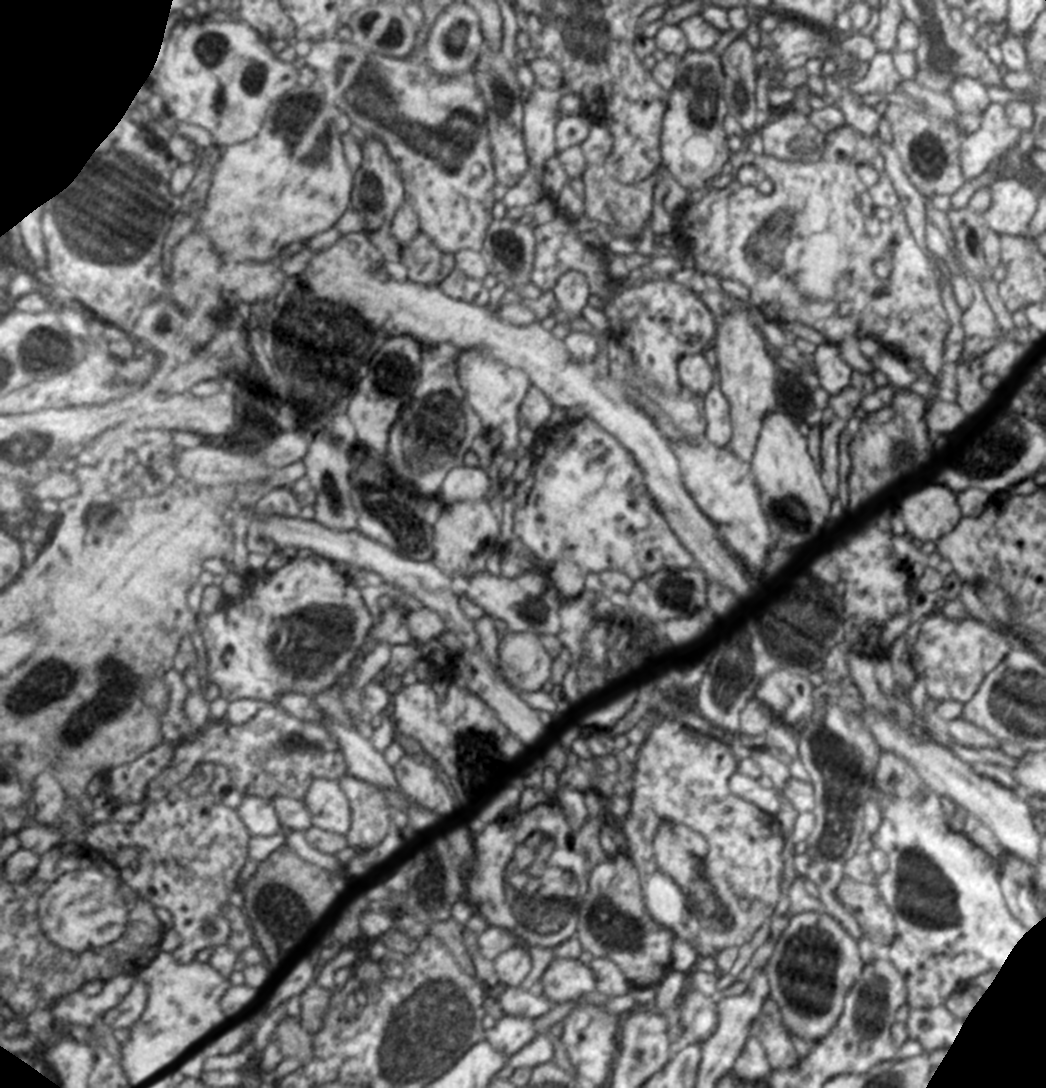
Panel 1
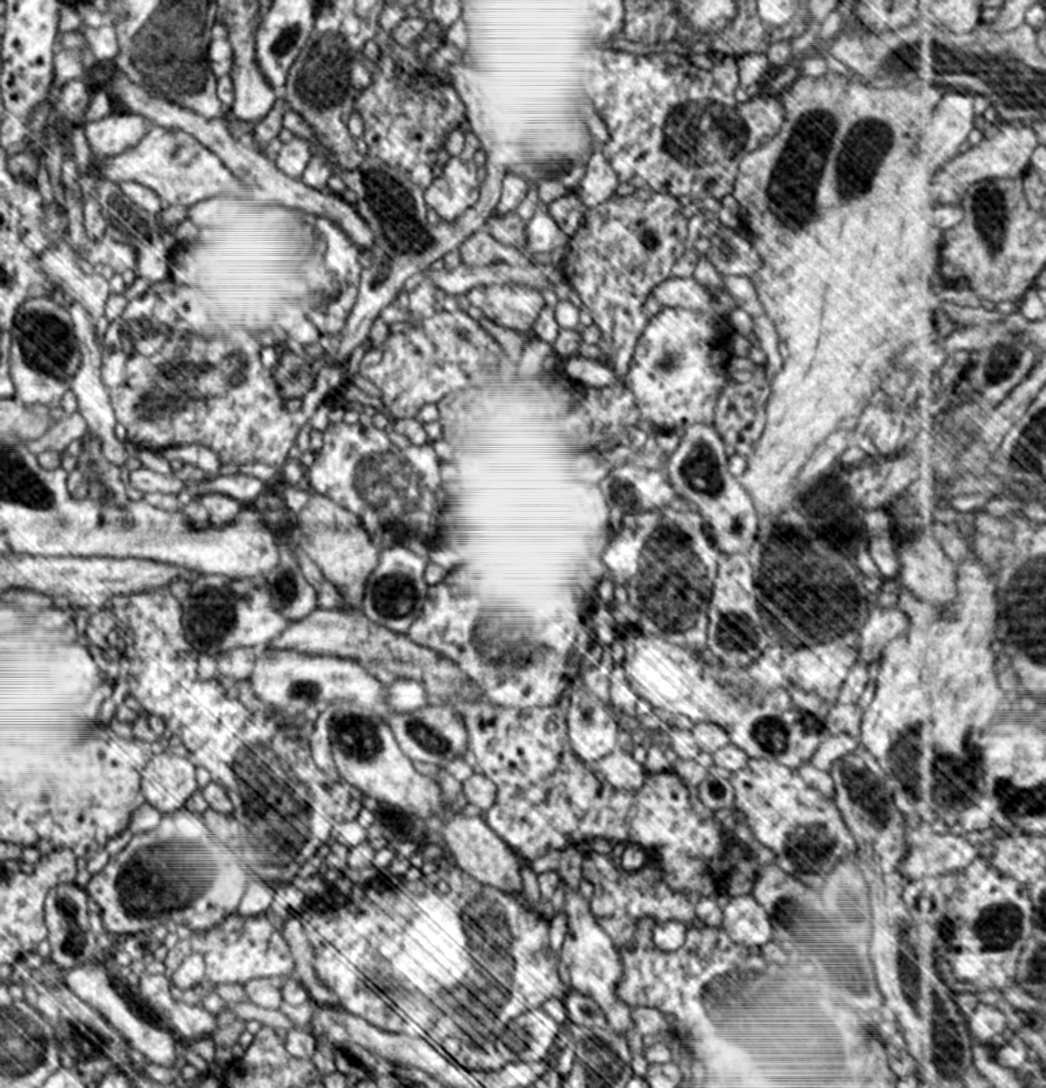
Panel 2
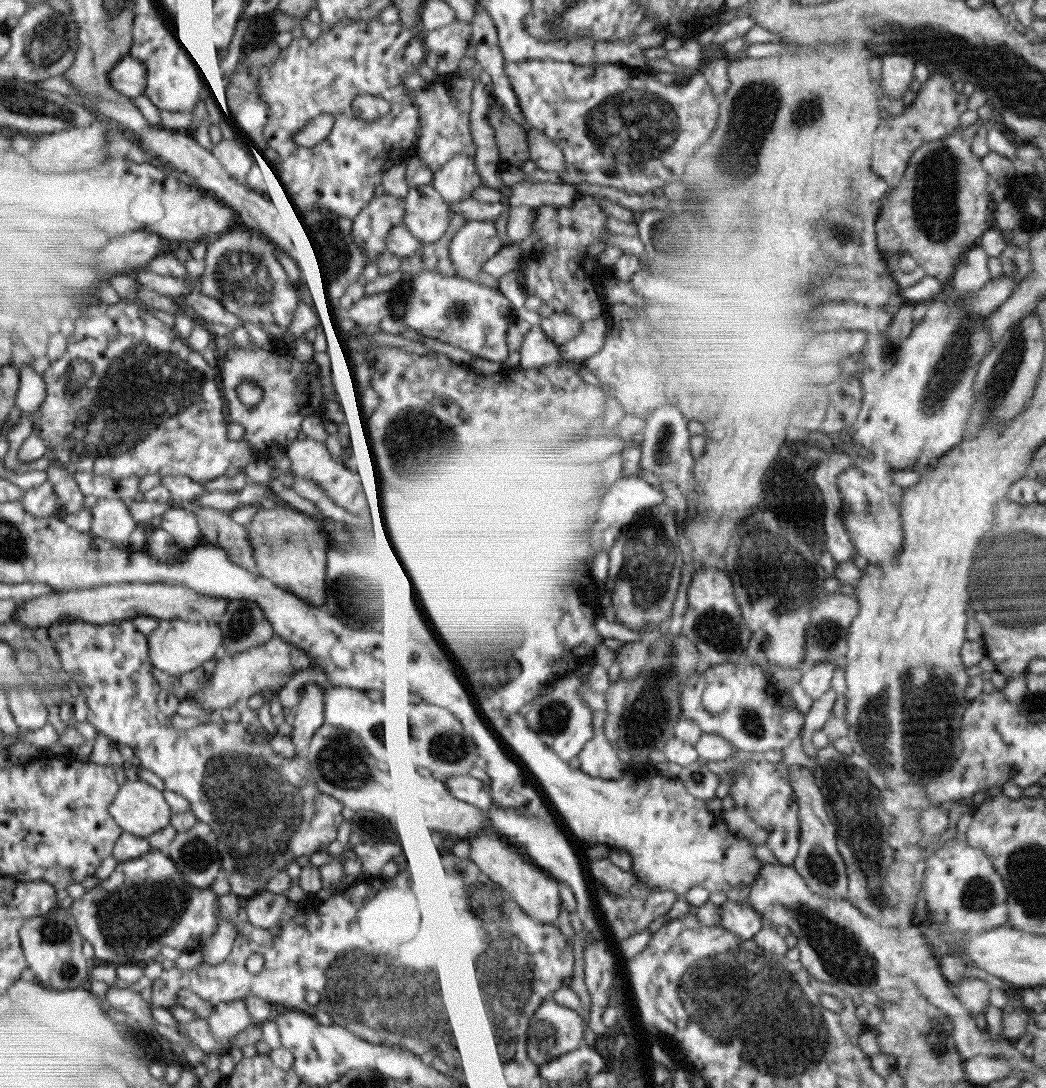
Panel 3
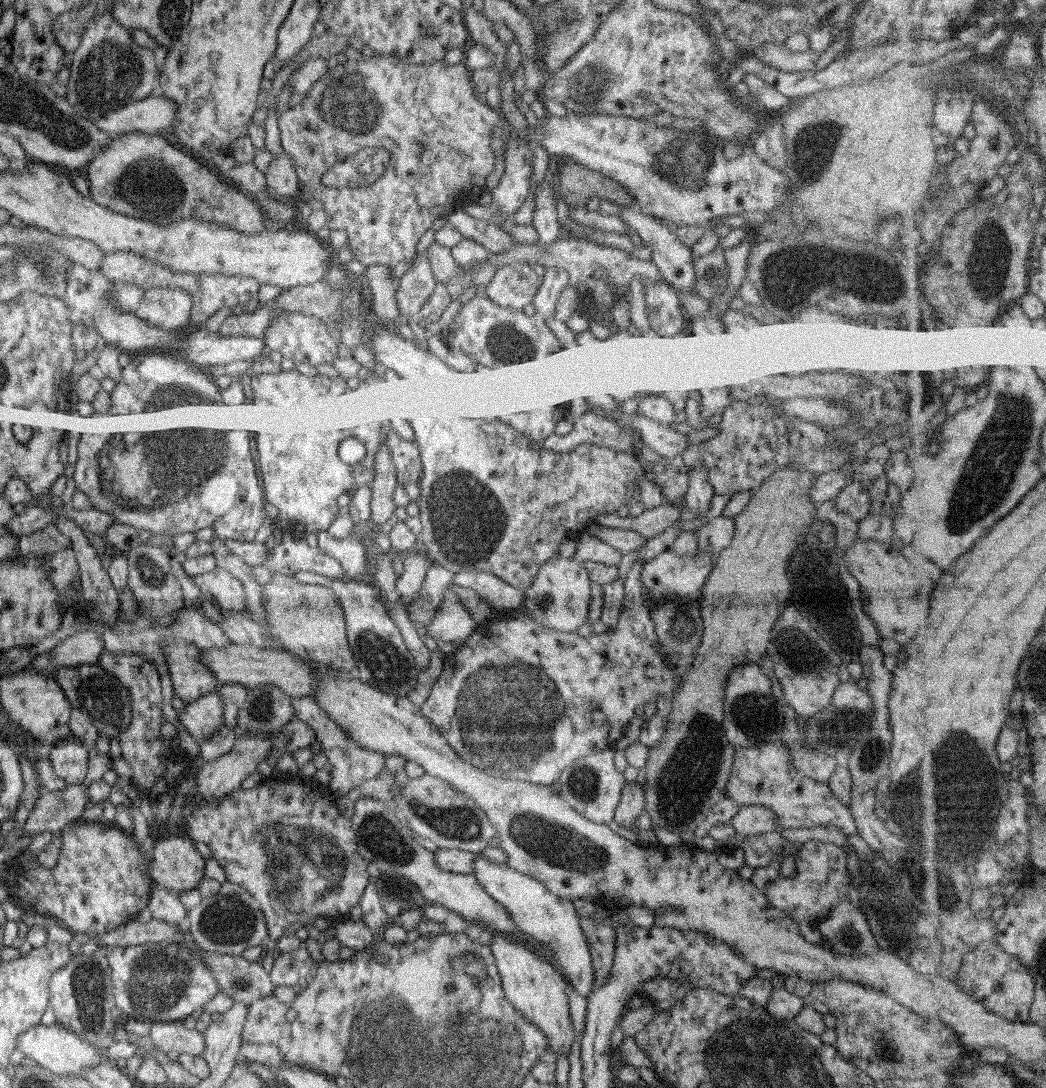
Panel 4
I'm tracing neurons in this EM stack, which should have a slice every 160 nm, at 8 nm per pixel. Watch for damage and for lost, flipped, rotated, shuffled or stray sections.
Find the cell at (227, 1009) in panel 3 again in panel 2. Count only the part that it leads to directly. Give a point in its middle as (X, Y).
(267, 992)

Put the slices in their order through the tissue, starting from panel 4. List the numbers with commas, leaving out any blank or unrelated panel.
4, 3, 2, 1

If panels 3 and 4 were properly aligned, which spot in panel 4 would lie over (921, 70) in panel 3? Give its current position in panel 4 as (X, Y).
(969, 130)

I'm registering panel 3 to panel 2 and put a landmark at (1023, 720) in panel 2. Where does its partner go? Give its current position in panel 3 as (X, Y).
(991, 687)

